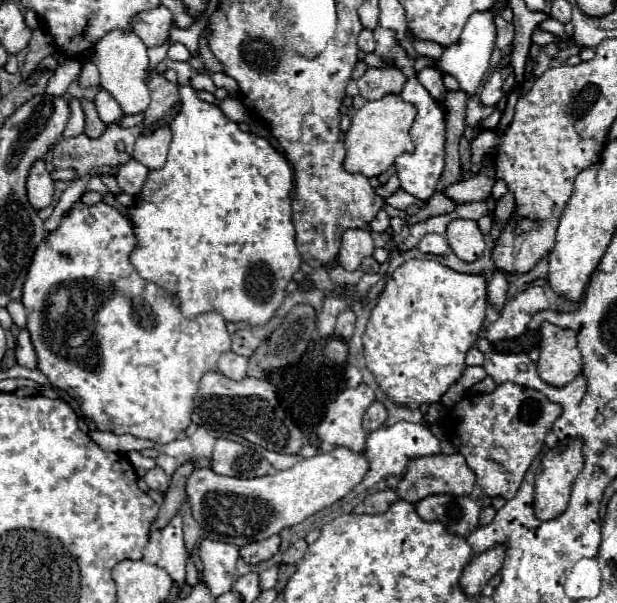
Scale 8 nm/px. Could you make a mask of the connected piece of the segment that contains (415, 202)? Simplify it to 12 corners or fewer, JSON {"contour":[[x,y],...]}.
{"contour":[[398,188],[384,202],[408,210],[426,204],[424,200]]}

